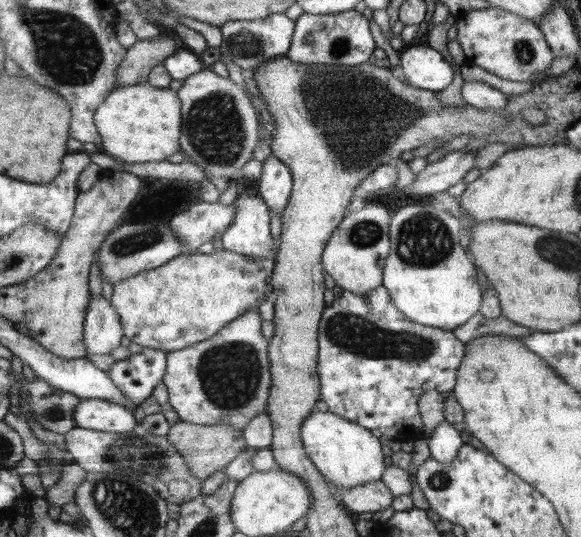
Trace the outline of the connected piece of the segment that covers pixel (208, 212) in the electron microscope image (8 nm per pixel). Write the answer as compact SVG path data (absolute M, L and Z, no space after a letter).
M198 202L185 212L172 216L168 225L174 234L189 247L189 253L196 253L201 244L213 242L232 223L236 206L221 205L219 202Z

